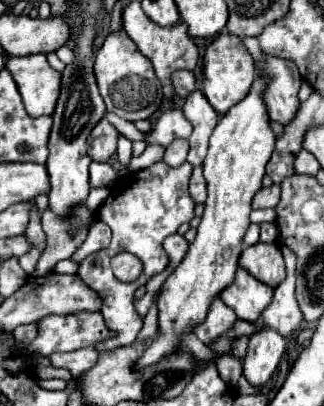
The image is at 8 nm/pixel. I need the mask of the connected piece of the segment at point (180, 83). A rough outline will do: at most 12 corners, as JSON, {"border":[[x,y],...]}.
{"border":[[186,70],[174,72],[172,82],[180,98],[188,98],[196,88],[196,78]]}

